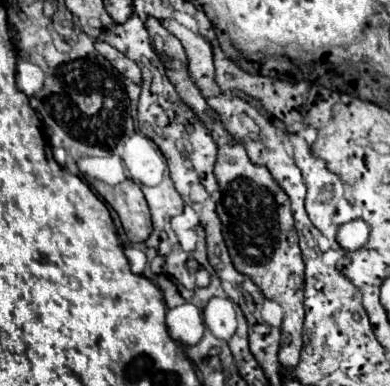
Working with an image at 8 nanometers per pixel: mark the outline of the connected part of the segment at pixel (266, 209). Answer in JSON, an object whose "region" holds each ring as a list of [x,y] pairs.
{"region":[[[156,18],[146,20],[146,28],[150,32],[152,48],[164,62],[178,62],[182,68],[166,68],[168,80],[174,84],[182,102],[198,116],[212,134],[218,144],[218,160],[214,166],[214,176],[220,186],[220,202],[216,206],[216,214],[222,220],[222,234],[232,258],[234,268],[240,274],[246,274],[266,298],[278,302],[284,310],[282,322],[282,344],[280,344],[280,364],[284,368],[294,368],[300,360],[302,350],[302,322],[304,322],[304,262],[298,248],[298,234],[294,230],[294,218],[290,212],[290,200],[274,182],[270,172],[264,166],[256,166],[248,160],[246,150],[240,142],[236,142],[226,128],[222,126],[218,114],[206,104],[200,90],[188,76],[188,60],[184,48],[176,36],[172,36]]]}

